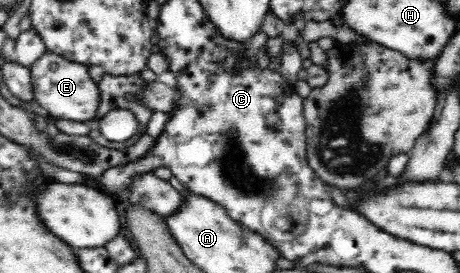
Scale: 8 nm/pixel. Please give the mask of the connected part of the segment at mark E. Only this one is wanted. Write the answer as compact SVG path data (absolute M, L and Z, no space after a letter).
M48 52L31 67L34 98L54 119L69 119L69 121L85 122L95 117L99 107L98 83L93 81L89 66L84 66L66 60L63 56Z

